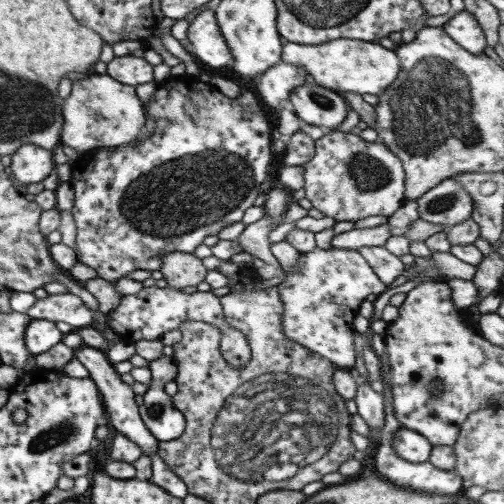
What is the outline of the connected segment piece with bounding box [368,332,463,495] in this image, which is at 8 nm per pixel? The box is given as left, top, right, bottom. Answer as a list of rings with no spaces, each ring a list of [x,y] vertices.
[[[370,332],[368,336],[369,347],[379,356],[381,360],[382,374],[384,380],[383,397],[385,398],[385,423],[382,428],[382,435],[378,439],[378,444],[376,447],[376,472],[382,474],[384,478],[388,478],[390,482],[398,484],[398,486],[404,486],[404,488],[412,488],[416,492],[436,492],[438,495],[453,495],[463,490],[462,481],[463,478],[455,471],[447,471],[436,468],[429,460],[421,463],[413,463],[403,458],[400,458],[395,454],[395,450],[389,444],[390,434],[392,434],[395,429],[401,426],[396,417],[394,416],[394,407],[391,399],[391,386],[389,385],[389,364],[384,352],[384,335]]]

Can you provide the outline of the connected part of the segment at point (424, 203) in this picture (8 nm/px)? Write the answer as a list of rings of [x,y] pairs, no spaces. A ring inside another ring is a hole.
[[[451,178],[442,180],[420,198],[417,198],[419,218],[429,223],[443,224],[450,230],[458,222],[471,218],[473,196],[462,184]]]

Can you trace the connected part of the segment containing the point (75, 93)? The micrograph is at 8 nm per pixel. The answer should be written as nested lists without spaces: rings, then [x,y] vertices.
[[[96,74],[86,80],[72,82],[72,94],[64,100],[64,130],[60,140],[78,152],[100,146],[120,146],[136,140],[144,128],[144,122],[142,102],[134,88],[116,82],[108,74]]]

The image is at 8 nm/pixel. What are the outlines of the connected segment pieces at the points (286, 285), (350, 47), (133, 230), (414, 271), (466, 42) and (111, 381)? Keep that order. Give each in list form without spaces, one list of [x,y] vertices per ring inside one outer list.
[[[315,248],[310,252],[302,252],[299,256],[295,272],[284,272],[286,279],[278,285],[282,302],[284,303],[284,315],[282,326],[285,335],[293,341],[299,342],[306,348],[320,354],[321,357],[332,361],[336,368],[349,370],[356,366],[358,361],[354,346],[354,318],[359,314],[360,304],[370,294],[380,295],[387,289],[368,261],[358,250],[330,248],[324,250]]]
[[[340,38],[318,45],[299,44],[286,42],[282,48],[281,61],[294,66],[302,66],[307,70],[308,75],[314,78],[314,83],[318,86],[342,93],[373,94],[380,96],[380,93],[390,87],[400,74],[400,60],[396,52],[388,50],[375,42],[357,41],[348,38]]]
[[[184,73],[180,77],[170,77],[164,81],[156,89],[152,99],[150,99],[148,112],[150,116],[156,118],[156,130],[154,134],[140,142],[140,146],[132,148],[132,146],[124,146],[122,150],[116,152],[96,152],[94,156],[86,156],[84,160],[79,158],[74,162],[72,168],[72,179],[70,184],[73,186],[74,204],[71,208],[76,226],[76,246],[75,253],[77,260],[94,268],[97,276],[115,284],[120,278],[134,272],[134,270],[160,270],[162,266],[161,258],[172,251],[180,251],[184,253],[193,253],[196,247],[203,244],[207,236],[216,236],[222,228],[230,226],[235,222],[240,222],[243,219],[245,210],[254,206],[254,200],[261,194],[263,182],[269,180],[269,173],[272,164],[272,143],[270,124],[268,118],[264,114],[264,108],[260,106],[258,98],[248,92],[242,90],[242,94],[238,98],[228,98],[224,94],[208,83],[198,80],[197,77],[189,76]]]
[[[451,252],[432,253],[430,258],[416,257],[413,265],[406,267],[404,271],[409,276],[417,276],[425,268],[435,268],[442,276],[452,279],[459,278],[473,280],[476,274],[476,267],[462,259],[456,258]]]
[[[470,11],[458,12],[443,24],[443,29],[470,54],[485,54],[487,40],[480,23]]]
[[[82,345],[74,349],[75,357],[89,370],[88,379],[94,381],[101,392],[108,418],[105,423],[110,426],[112,433],[118,432],[126,436],[127,439],[130,439],[142,449],[144,455],[150,458],[154,453],[158,453],[159,440],[152,436],[152,433],[146,428],[144,421],[141,419],[139,405],[134,400],[136,395],[132,391],[132,385],[126,384],[121,379],[120,374],[115,371],[108,360],[106,352],[88,345]]]

